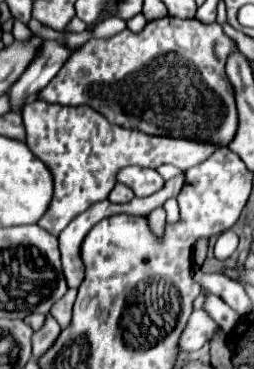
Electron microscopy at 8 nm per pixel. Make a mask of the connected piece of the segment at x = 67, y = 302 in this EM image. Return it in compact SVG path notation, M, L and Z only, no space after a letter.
M68 289L68 293L62 299L58 299L54 303L54 307L50 309L50 315L54 315L54 319L58 321L58 325L62 329L66 329L66 325L70 325L70 321L72 321L74 299L76 299L76 289Z

